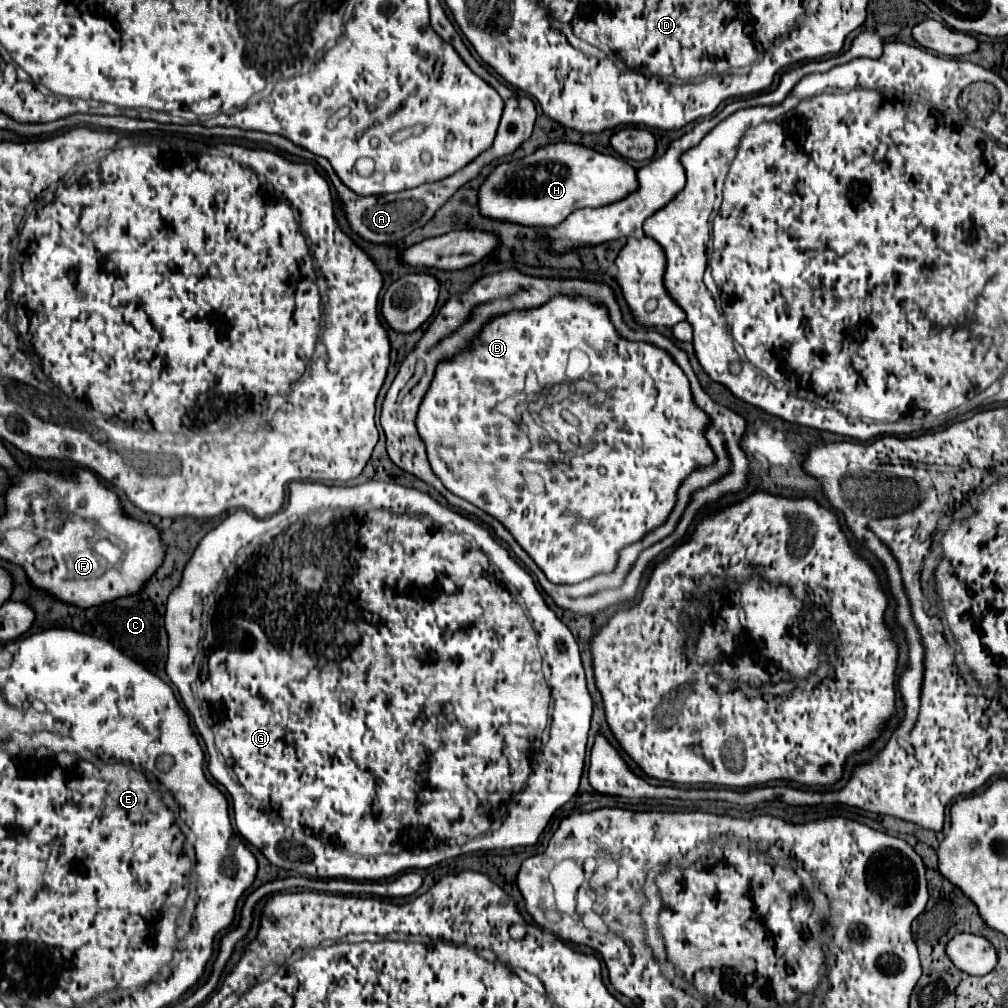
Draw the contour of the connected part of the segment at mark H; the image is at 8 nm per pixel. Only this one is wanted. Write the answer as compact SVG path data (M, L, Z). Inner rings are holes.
M559 142L539 148L535 154L525 156L521 160L499 164L479 188L479 208L481 214L495 220L511 220L523 226L557 226L577 208L587 208L587 206L595 208L595 206L613 204L615 200L623 200L623 196L629 196L635 188L637 188L637 170L629 166L625 160L599 154L579 144Z

